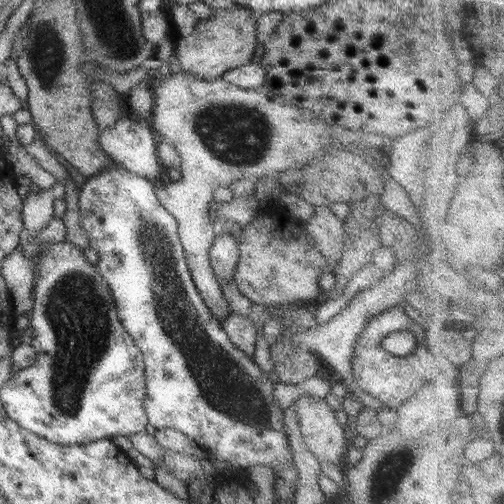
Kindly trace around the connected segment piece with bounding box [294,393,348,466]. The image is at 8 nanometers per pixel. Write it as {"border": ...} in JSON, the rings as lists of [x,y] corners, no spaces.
{"border":[[[311,393],[303,394],[294,405],[301,431],[318,462],[340,466],[348,441],[334,417],[335,412]]]}

